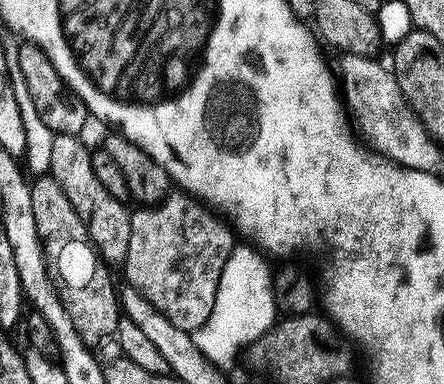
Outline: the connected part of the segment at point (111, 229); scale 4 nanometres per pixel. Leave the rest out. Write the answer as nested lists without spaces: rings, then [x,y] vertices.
[[[59,133],[53,138],[50,147],[49,176],[56,179],[65,204],[76,210],[79,219],[86,225],[91,246],[101,255],[105,262],[125,262],[128,251],[128,239],[132,235],[130,226],[131,210],[123,202],[112,199],[104,186],[96,180],[92,172],[91,150],[86,149],[81,136],[72,133]]]

